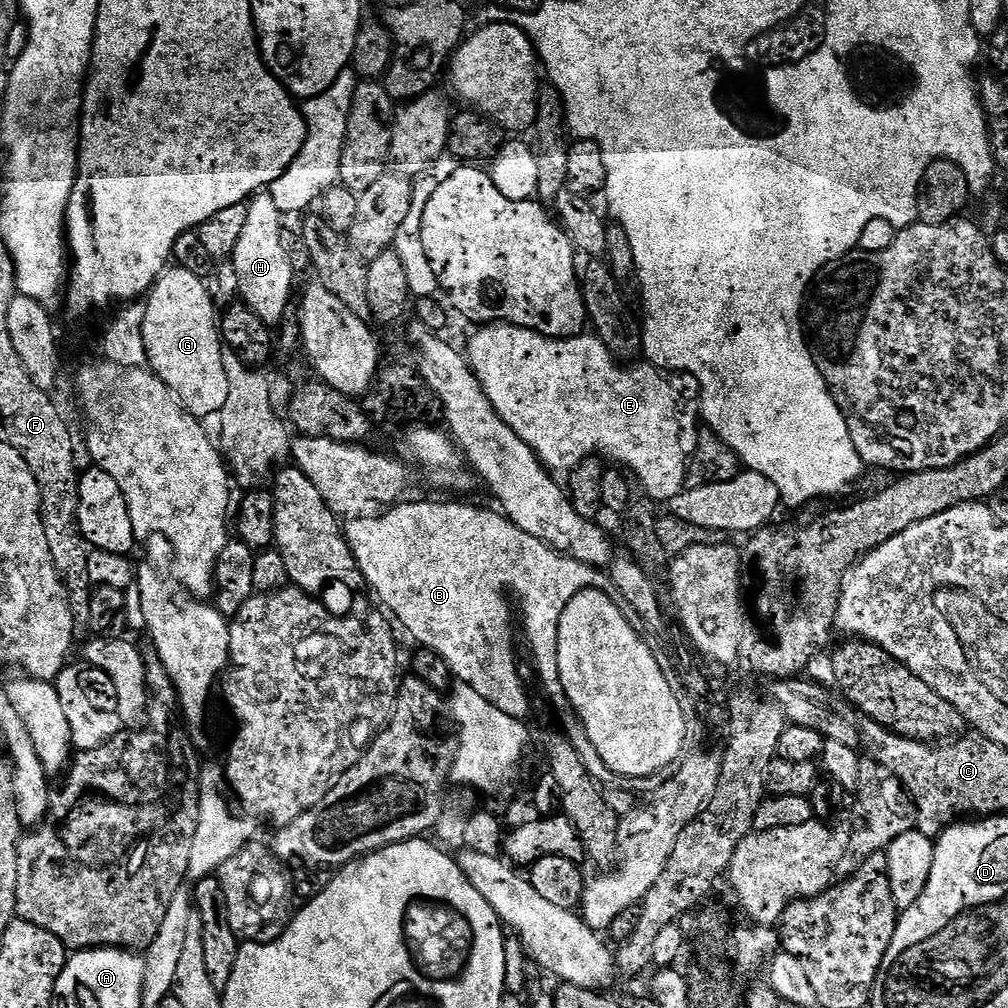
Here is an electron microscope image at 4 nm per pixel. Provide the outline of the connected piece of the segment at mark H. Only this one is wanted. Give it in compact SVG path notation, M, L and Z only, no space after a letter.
M261 190L247 201L248 218L246 227L242 230L242 238L238 240L238 246L234 254L230 257L230 263L238 270L238 286L240 287L240 300L262 318L270 326L276 326L276 323L284 316L284 311L288 308L288 299L292 296L292 260L288 257L288 252L284 249L284 236L280 233L280 220L282 214L278 210L278 202L274 202L271 191Z

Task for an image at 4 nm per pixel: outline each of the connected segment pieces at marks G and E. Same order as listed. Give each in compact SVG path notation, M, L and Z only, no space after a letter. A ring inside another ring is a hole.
M169 267L164 275L152 285L144 304L146 318L142 326L142 338L146 342L148 368L175 394L187 412L197 418L215 417L226 406L226 394L230 394L230 382L226 382L226 366L222 366L222 337L218 327L218 309L213 304L201 277L190 270Z
M493 322L476 330L468 348L466 347L466 359L472 372L478 378L486 398L490 398L494 410L502 418L502 422L506 422L506 426L510 426L510 430L514 430L514 434L518 434L518 438L522 438L522 442L526 442L526 446L530 446L530 450L534 450L534 454L540 459L541 464L553 473L571 473L572 469L579 467L584 460L591 460L597 456L605 461L613 460L616 463L613 465L623 466L625 469L632 468L631 475L657 502L663 502L663 500L671 502L677 494L684 491L688 479L688 461L696 453L696 443L702 431L700 383L694 377L688 376L684 372L669 372L663 368L656 368L647 362L636 362L631 366L625 366L617 361L604 341L595 334L572 336L569 340L554 340L550 336L543 336L529 328L518 328L515 324L507 322Z

